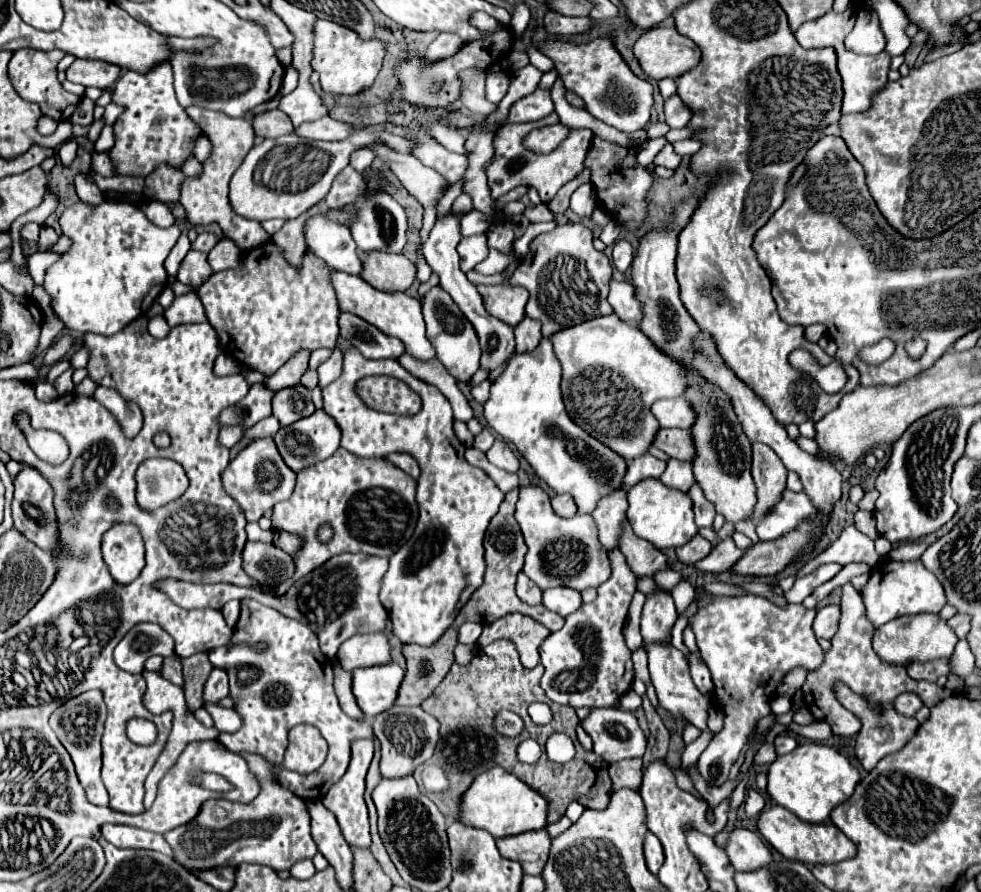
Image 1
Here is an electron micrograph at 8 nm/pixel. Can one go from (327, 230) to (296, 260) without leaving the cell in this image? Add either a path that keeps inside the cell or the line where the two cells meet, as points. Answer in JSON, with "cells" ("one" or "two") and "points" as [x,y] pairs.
{"cells":"two","points":[[307,250],[305,234],[303,234],[305,222],[309,220],[310,217],[317,215],[319,212],[323,210]]}

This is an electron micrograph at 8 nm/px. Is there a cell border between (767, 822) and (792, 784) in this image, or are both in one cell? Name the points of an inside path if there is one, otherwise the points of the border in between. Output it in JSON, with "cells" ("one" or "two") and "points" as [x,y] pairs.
{"cells":"two","points":[[772,804],[785,807],[802,821],[808,823],[821,823],[830,820]]}

